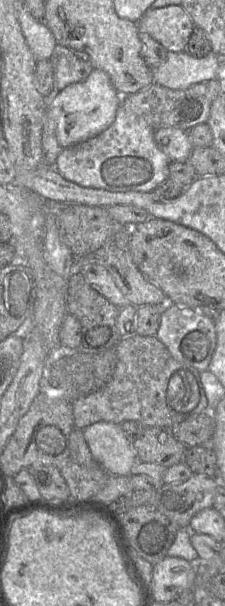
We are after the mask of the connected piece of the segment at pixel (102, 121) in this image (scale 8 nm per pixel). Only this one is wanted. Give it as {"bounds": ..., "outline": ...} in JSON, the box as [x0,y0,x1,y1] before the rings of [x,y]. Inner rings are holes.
{"bounds":[47,68,122,146],"outline":[[[94,68],[85,80],[56,91],[47,99],[47,116],[53,121],[60,146],[72,146],[105,131],[114,122],[121,101],[122,96],[113,86],[109,75],[99,68]]]}

